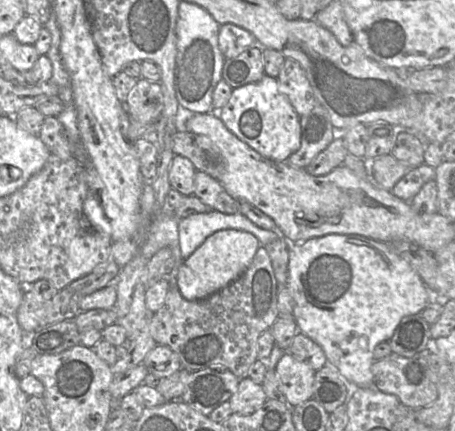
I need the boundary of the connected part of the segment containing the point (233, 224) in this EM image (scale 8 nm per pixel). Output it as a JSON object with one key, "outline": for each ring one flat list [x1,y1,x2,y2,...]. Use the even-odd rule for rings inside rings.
{"outline":[[216,210,194,213,178,221,181,257,187,259,207,237,219,230,235,229,253,234,262,246,281,237,278,230,258,227,240,212,223,214]]}

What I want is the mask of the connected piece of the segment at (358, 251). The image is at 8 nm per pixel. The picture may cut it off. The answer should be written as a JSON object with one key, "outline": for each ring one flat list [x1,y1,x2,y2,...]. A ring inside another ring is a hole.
{"outline":[[328,234,322,237,308,239,301,243,289,243,288,278,287,284,292,297,293,317,298,332,303,333,316,342,324,351,328,365,337,369,348,381,359,388,373,388,373,374,371,367,375,361,373,353,375,347,381,342,389,342,403,317,420,314,433,298,428,287,419,274,405,259,400,257,389,243,367,238,362,235]]}

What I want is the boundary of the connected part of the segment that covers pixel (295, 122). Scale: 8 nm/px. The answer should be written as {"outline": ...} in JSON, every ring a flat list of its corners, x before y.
{"outline":[[264,75,258,82,233,89,227,104,221,110,212,111,217,111,217,116,237,138,270,160,284,162,301,146,300,117,280,91,276,78]]}

